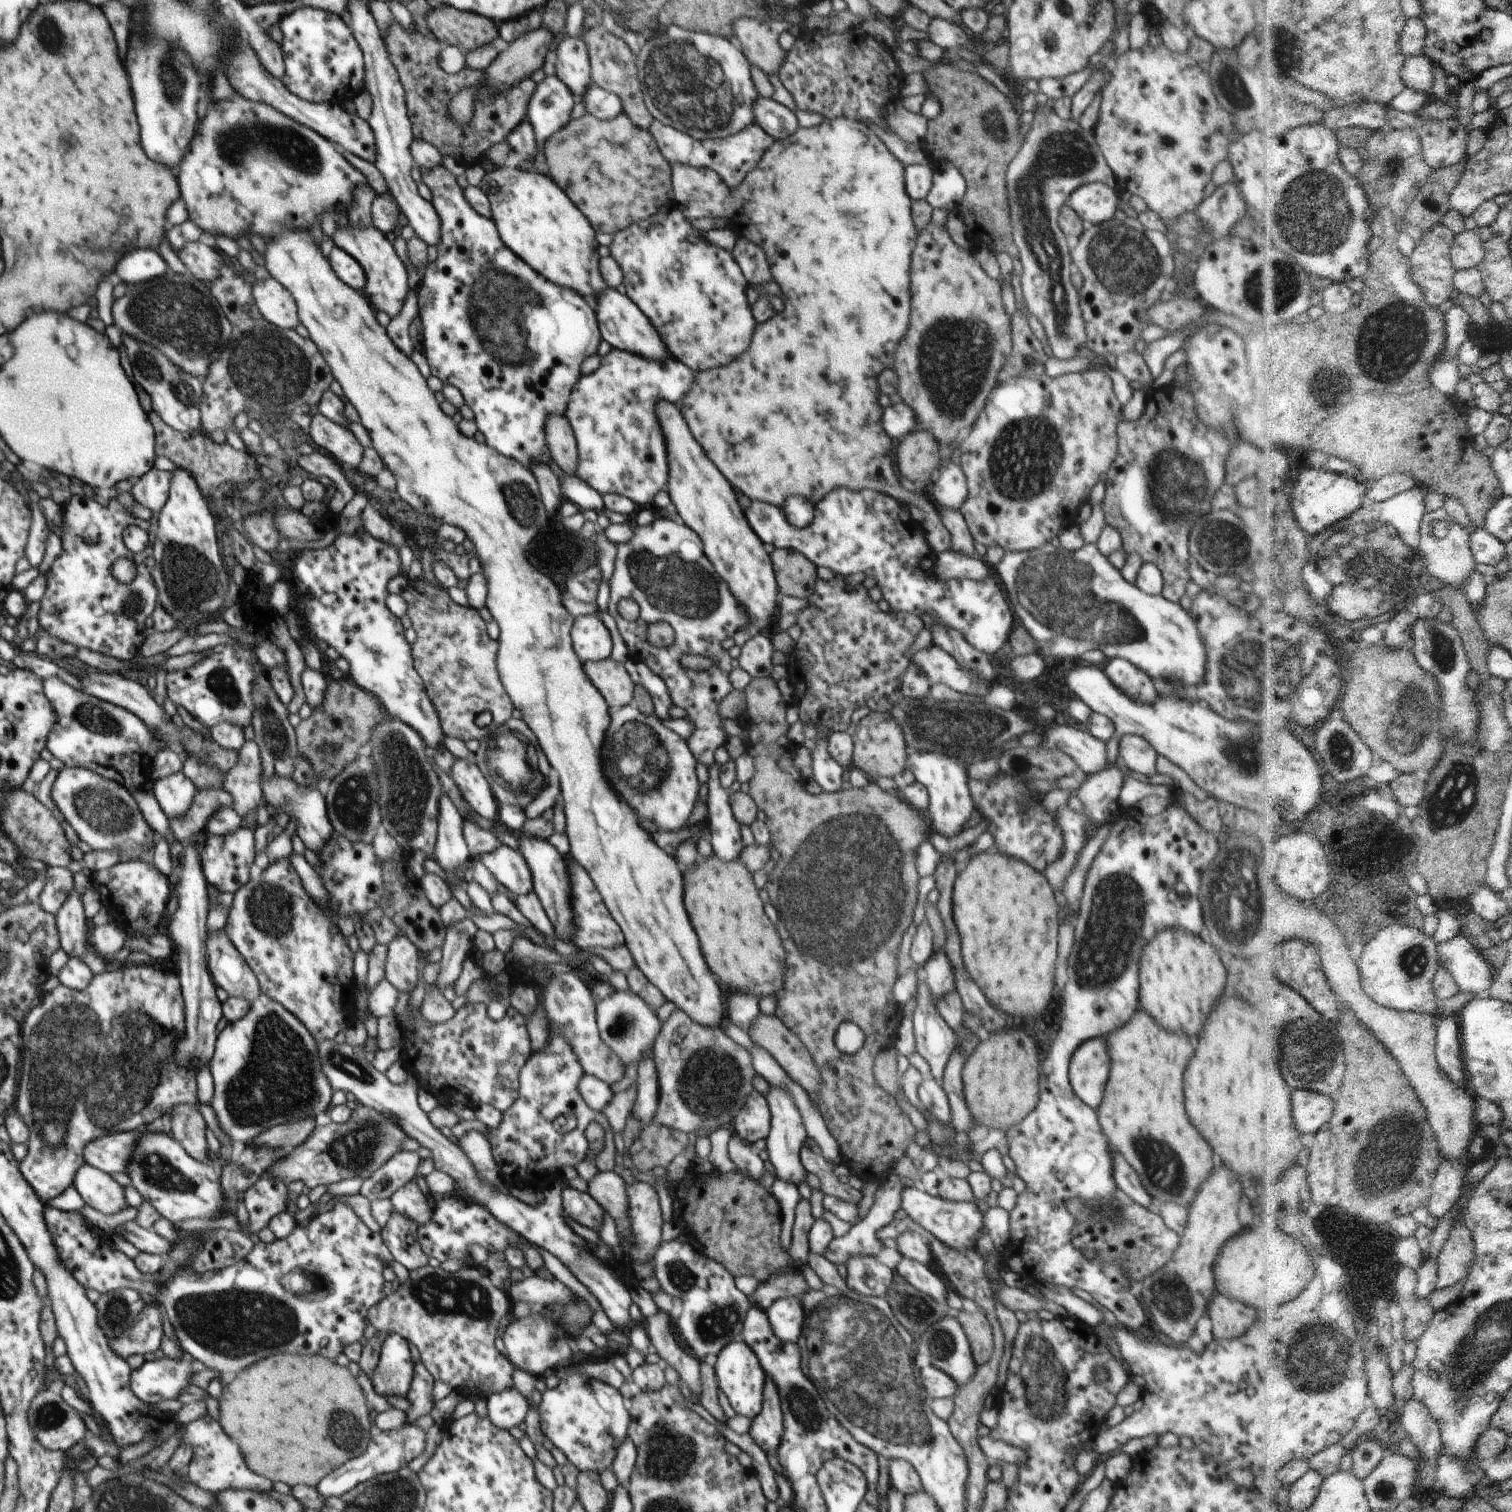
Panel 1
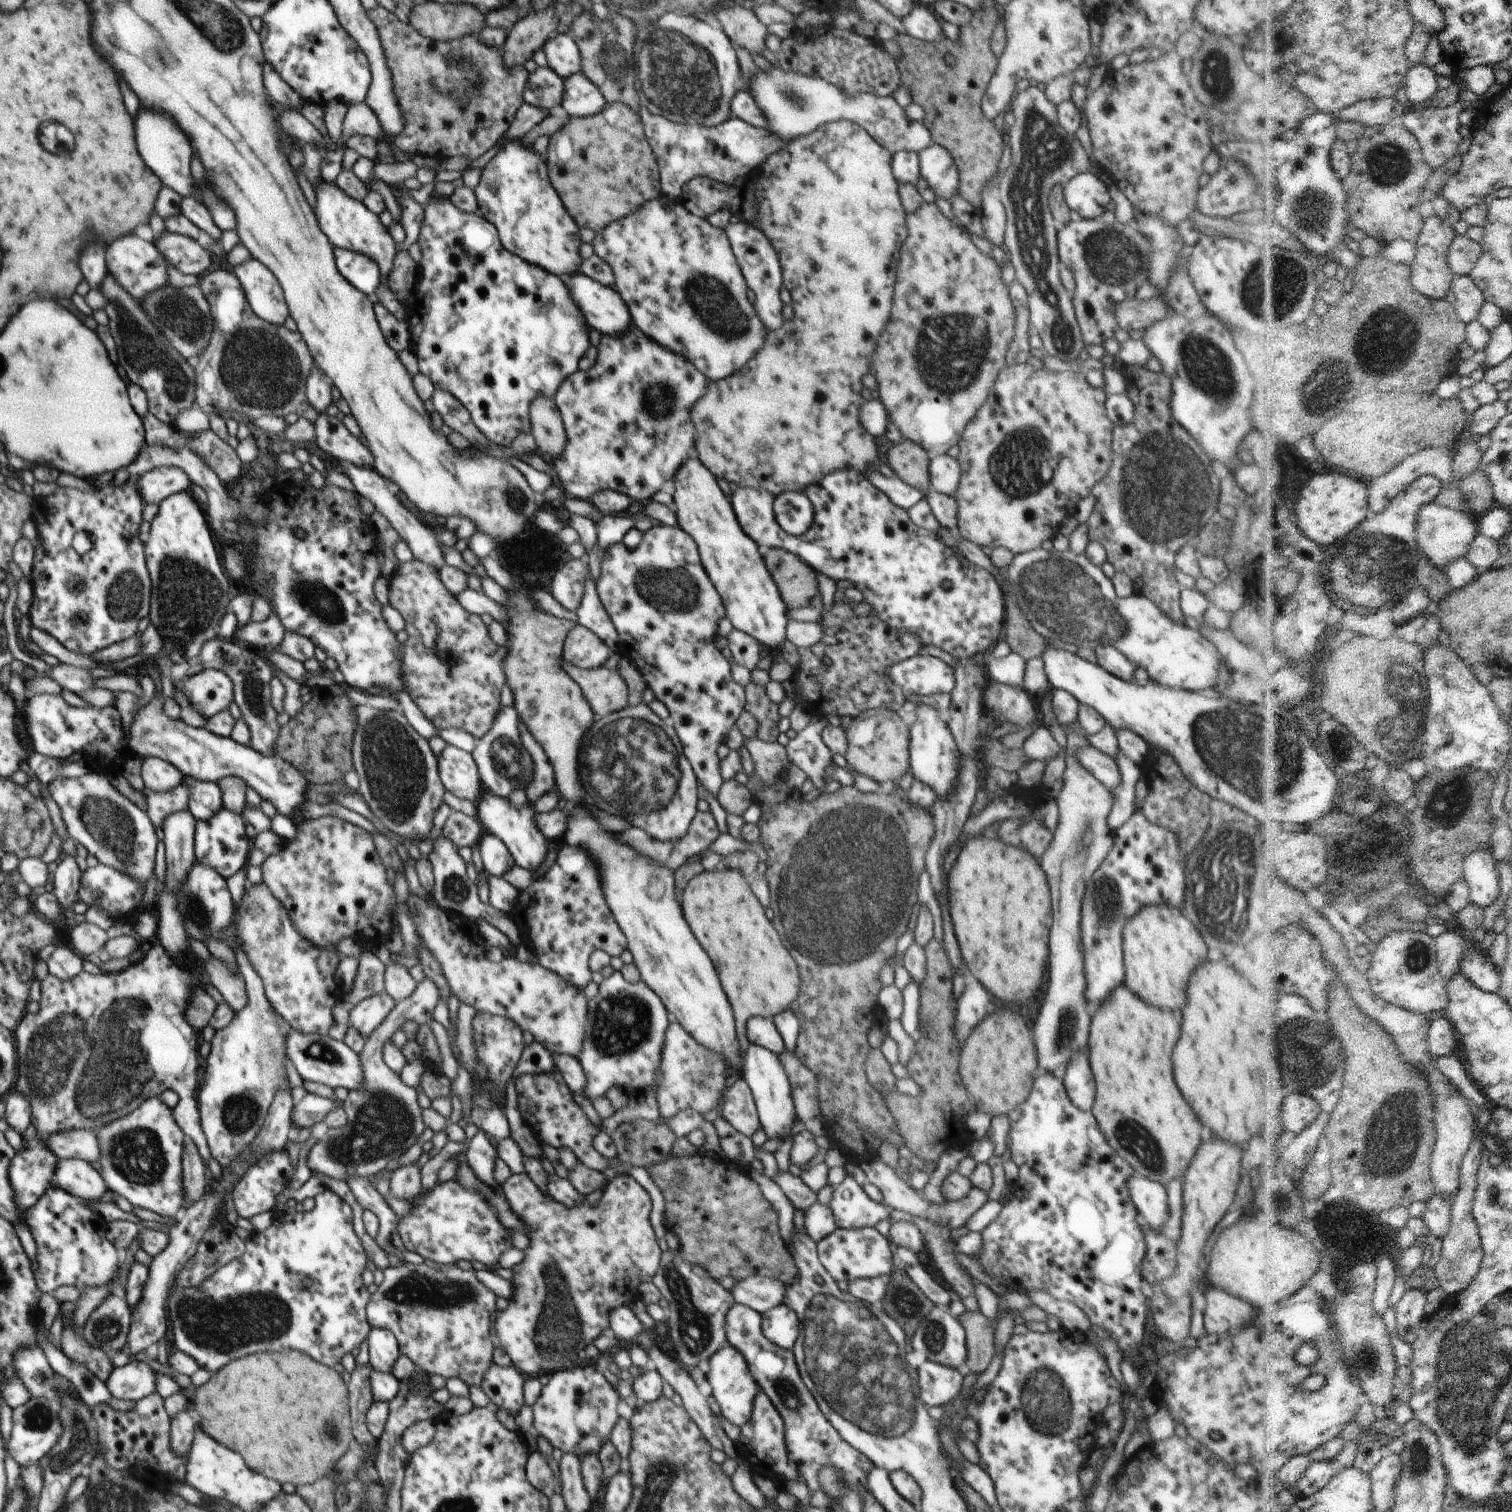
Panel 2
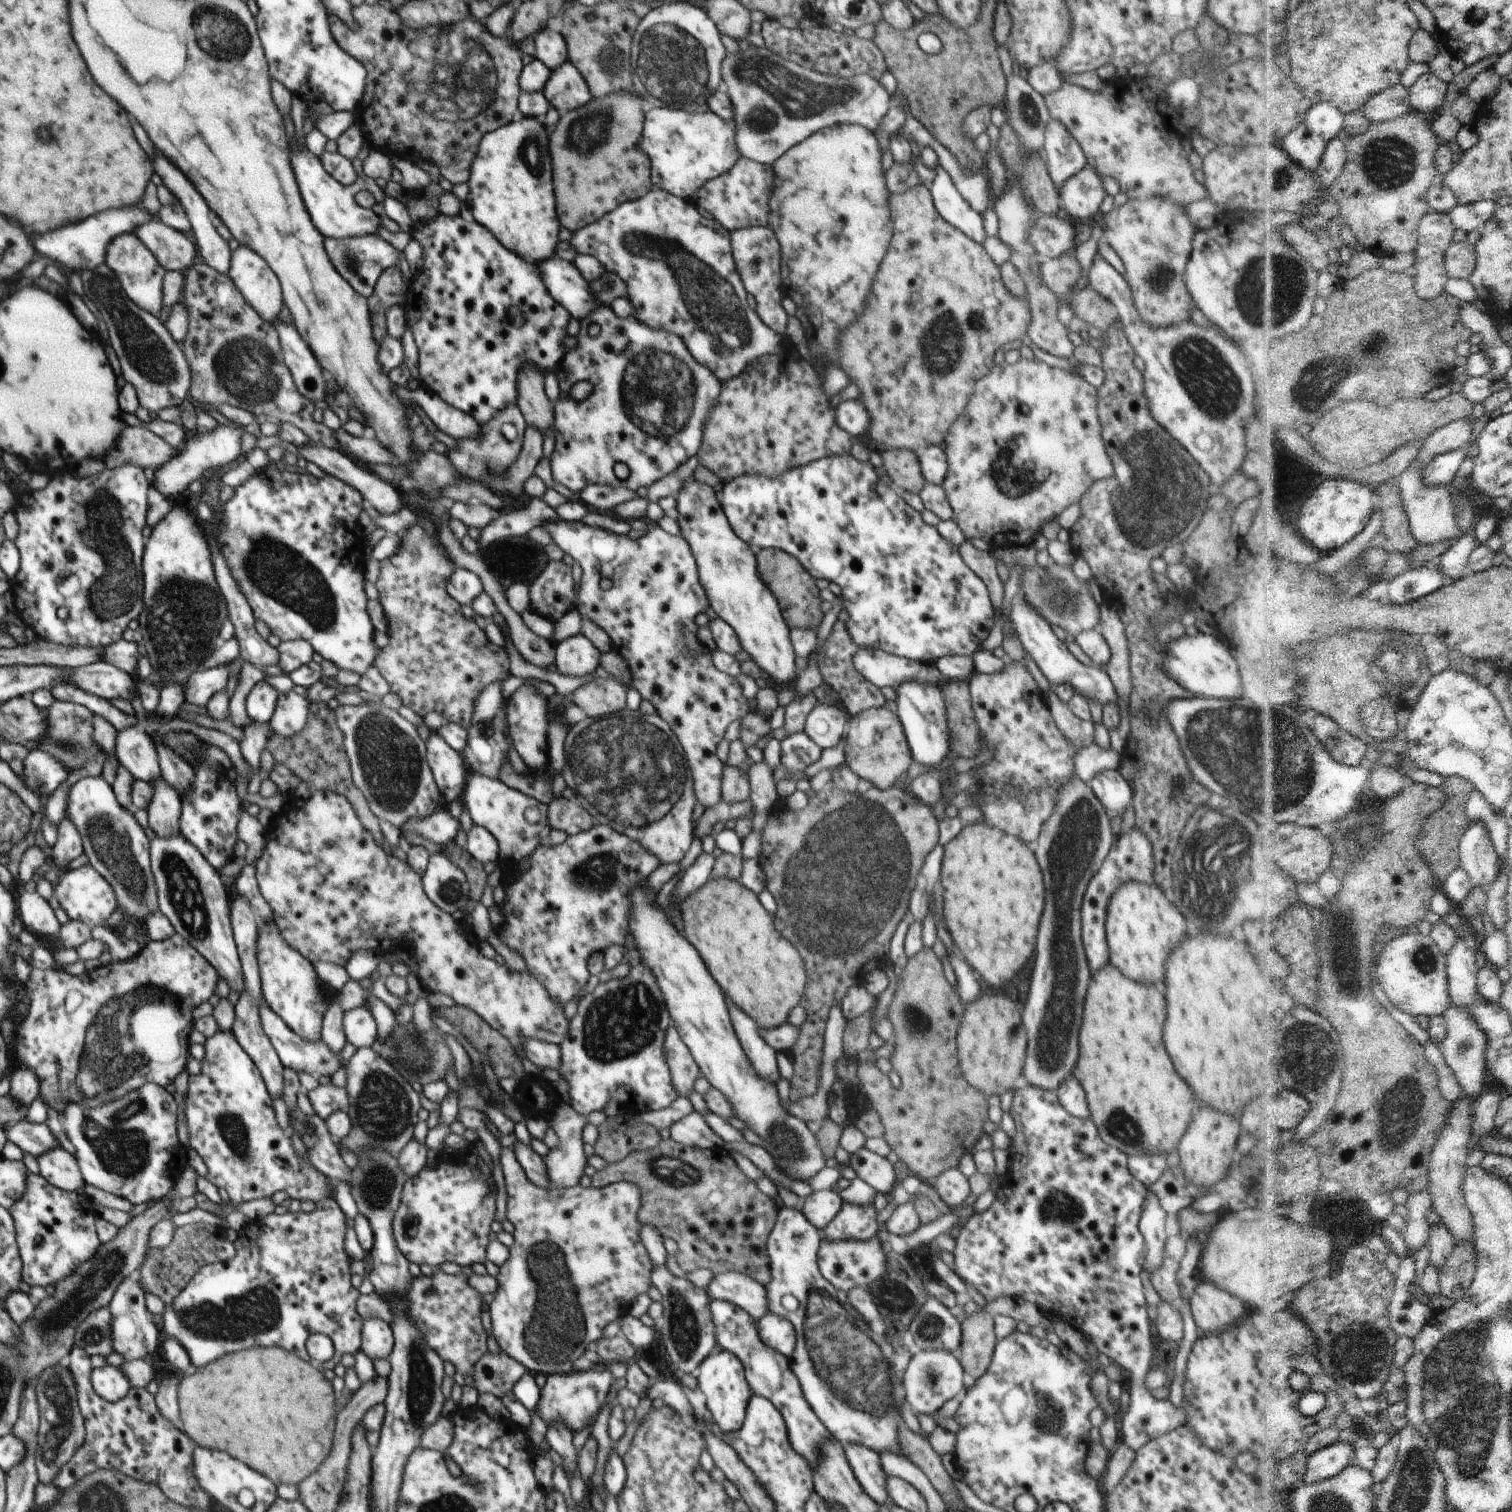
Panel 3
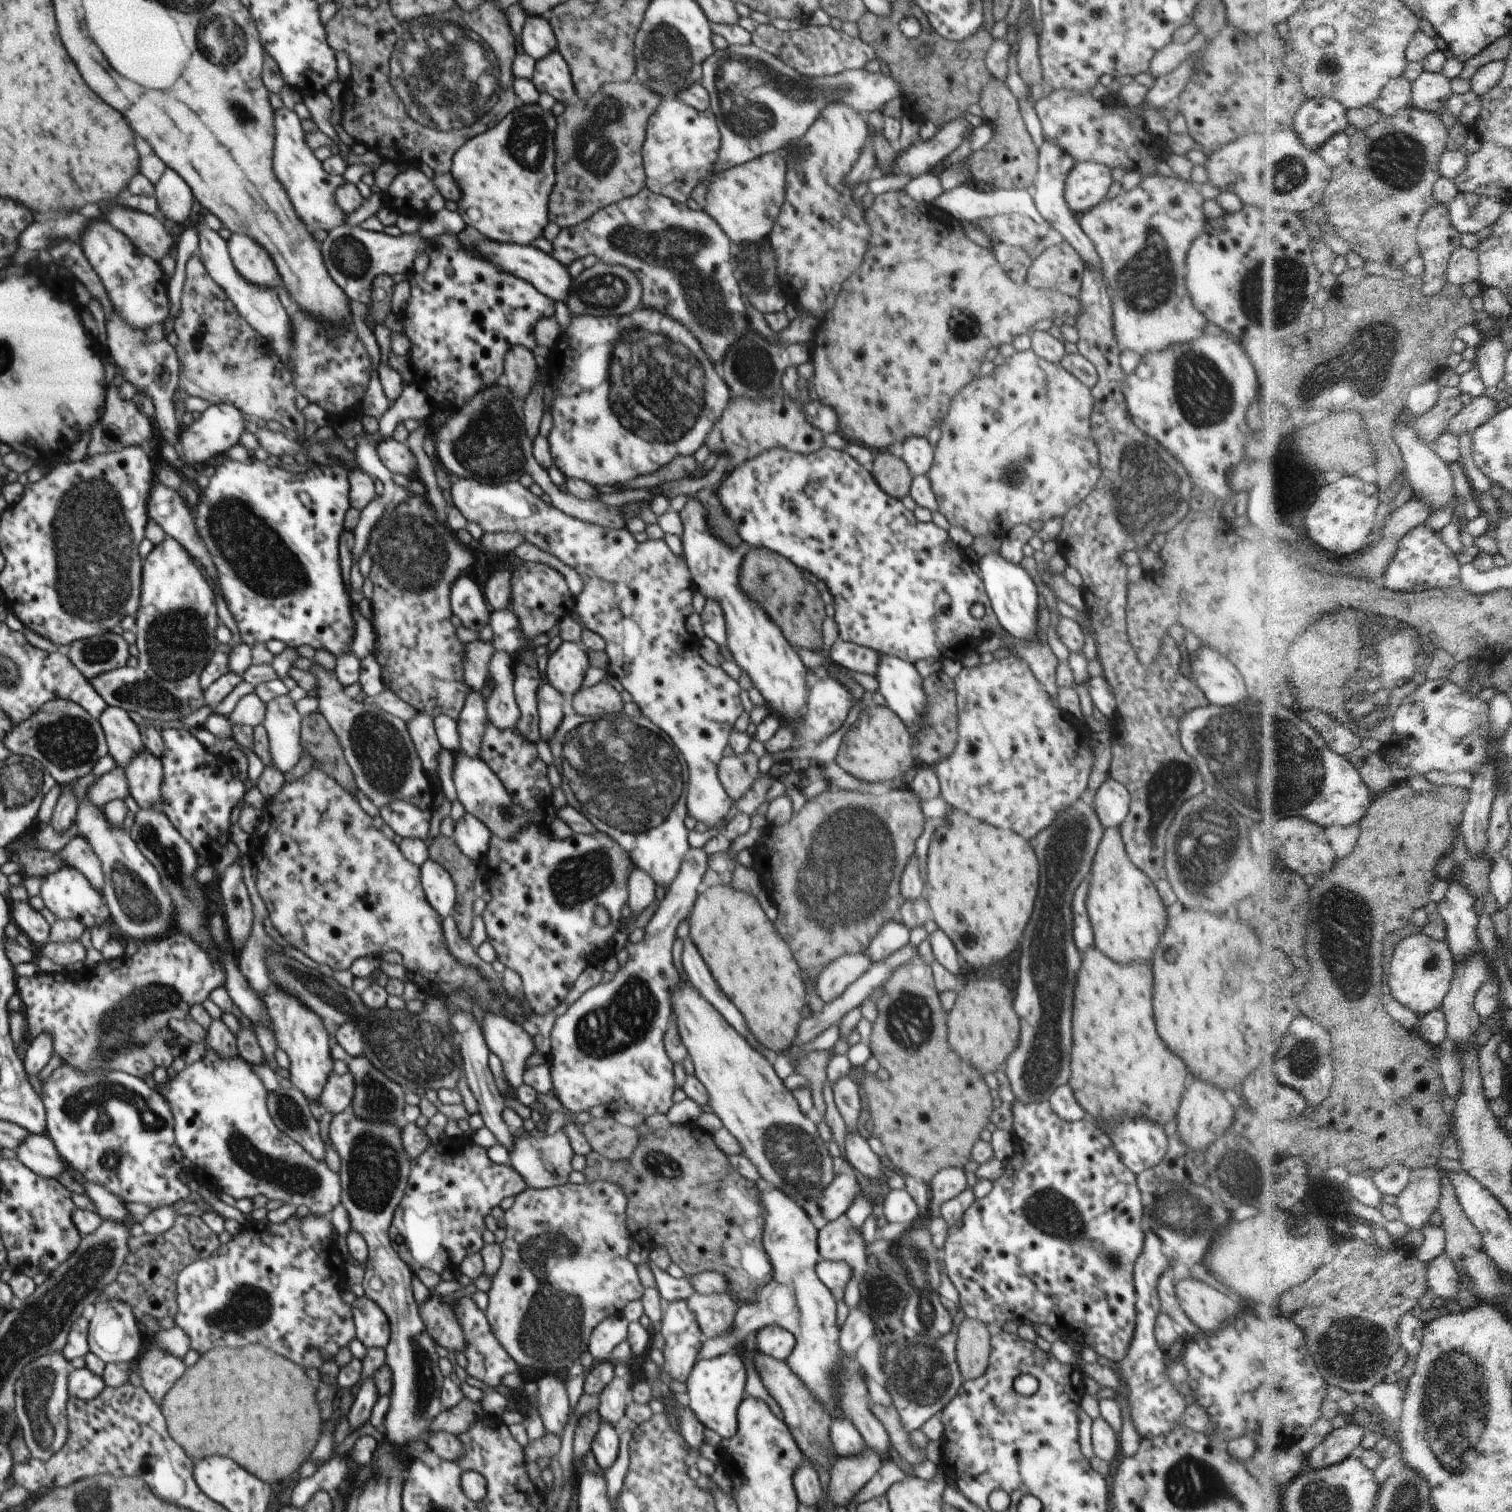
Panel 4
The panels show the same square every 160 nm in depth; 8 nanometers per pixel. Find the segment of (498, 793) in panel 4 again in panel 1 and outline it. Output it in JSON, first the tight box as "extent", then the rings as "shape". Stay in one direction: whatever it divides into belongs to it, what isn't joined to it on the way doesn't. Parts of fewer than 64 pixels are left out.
{"extent":[516,834,575,944],"shape":[[[516,834],[520,848],[518,851],[526,859],[530,867],[533,878],[533,891],[537,894],[546,914],[553,924],[555,935],[560,940],[568,941],[570,944],[571,937],[575,932],[573,908],[571,907],[571,880],[567,871],[566,858],[547,840],[529,835]]]}

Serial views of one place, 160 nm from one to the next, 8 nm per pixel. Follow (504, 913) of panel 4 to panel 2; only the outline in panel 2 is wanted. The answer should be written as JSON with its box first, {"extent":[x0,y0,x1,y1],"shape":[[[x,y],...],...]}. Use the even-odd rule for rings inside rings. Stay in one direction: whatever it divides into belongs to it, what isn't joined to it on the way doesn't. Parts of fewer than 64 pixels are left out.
{"extent":[509,810,720,989],"shape":[[[709,810],[705,812],[698,811],[692,819],[686,836],[677,841],[663,843],[662,841],[653,839],[645,830],[634,826],[624,832],[618,832],[618,834],[615,834],[615,837],[618,836],[623,843],[626,842],[626,844],[630,845],[635,851],[638,851],[639,855],[644,854],[647,858],[660,862],[662,866],[668,866],[668,868],[672,868],[674,871],[691,857],[696,857],[697,855],[708,851],[711,844],[720,836],[720,834],[714,816]],[[563,842],[552,868],[521,891],[516,904],[509,911],[510,918],[520,928],[522,936],[528,936],[525,943],[538,957],[538,964],[555,972],[579,989],[584,989],[592,981],[589,958],[595,950],[602,949],[611,957],[620,957],[627,949],[626,937],[608,908],[597,865],[584,850],[581,846],[571,847]]]}

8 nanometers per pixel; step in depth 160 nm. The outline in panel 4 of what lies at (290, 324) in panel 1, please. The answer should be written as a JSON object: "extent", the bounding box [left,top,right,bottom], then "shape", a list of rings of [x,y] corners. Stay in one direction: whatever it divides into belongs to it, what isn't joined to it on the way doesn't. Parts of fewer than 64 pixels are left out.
{"extent":[227,233,281,289],"shape":[[[232,233],[227,240],[227,247],[234,268],[246,282],[269,289],[272,286],[277,289],[276,284],[281,285],[273,260],[270,260],[266,250],[260,248],[252,238]]]}

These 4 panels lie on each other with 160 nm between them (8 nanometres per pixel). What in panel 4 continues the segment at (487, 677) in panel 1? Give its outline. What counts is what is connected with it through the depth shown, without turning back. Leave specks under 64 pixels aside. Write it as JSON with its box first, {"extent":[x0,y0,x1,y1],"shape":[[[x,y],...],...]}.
{"extent":[365,494,472,721],"shape":[[[409,494],[401,504],[388,506],[368,536],[365,551],[372,556],[369,578],[375,593],[371,600],[371,623],[376,636],[373,655],[381,666],[382,684],[386,689],[393,690],[404,702],[433,719],[446,714],[456,721],[471,690],[462,676],[466,643],[456,636],[456,627],[450,622],[453,612],[449,597],[452,584],[472,564],[472,556],[466,552],[468,548],[462,548],[455,533],[442,526],[436,516],[427,495]]]}

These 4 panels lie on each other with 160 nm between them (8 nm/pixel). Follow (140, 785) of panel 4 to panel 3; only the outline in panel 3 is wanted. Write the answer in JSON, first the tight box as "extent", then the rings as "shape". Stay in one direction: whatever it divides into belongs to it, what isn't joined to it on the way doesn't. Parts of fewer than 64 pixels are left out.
{"extent":[146,776,182,838],"shape":[[[162,776],[150,784],[155,789],[152,800],[146,808],[149,826],[160,838],[177,837],[181,834],[182,805],[179,792],[176,792]]]}

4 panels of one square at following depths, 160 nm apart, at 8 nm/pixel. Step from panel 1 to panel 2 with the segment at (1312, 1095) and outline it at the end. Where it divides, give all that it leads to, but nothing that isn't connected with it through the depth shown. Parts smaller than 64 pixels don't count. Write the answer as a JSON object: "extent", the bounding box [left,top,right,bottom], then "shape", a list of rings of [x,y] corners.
{"extent":[1283,1092,1324,1135],"shape":[[[1292,1092],[1285,1100],[1283,1126],[1294,1135],[1304,1132],[1324,1112],[1322,1103],[1314,1096]]]}

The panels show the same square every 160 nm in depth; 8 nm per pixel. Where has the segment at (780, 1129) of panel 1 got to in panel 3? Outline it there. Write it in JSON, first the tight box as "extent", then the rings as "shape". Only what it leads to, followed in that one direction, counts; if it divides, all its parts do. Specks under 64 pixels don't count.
{"extent":[730,1008,781,1086],"shape":[[[730,1008],[730,1018],[741,1047],[756,1074],[776,1086],[781,1078],[776,1063],[777,1051],[761,1038],[757,1022],[753,1018],[748,1018],[745,1012],[738,1008]]]}

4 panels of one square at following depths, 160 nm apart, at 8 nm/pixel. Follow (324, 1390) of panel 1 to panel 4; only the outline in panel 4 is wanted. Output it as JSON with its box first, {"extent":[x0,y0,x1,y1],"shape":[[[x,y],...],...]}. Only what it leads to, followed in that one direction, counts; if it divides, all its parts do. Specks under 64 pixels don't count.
{"extent":[160,1346,322,1485],"shape":[[[248,1346],[244,1354],[242,1350],[216,1348],[204,1354],[196,1366],[186,1368],[184,1376],[166,1394],[160,1408],[168,1418],[169,1433],[178,1444],[182,1444],[183,1449],[186,1448],[186,1452],[190,1452],[194,1462],[202,1460],[202,1456],[214,1456],[214,1452],[218,1452],[218,1456],[230,1456],[230,1460],[242,1464],[246,1472],[254,1472],[253,1475],[260,1480],[271,1485],[282,1485],[286,1476],[298,1471],[304,1462],[310,1460],[310,1452],[314,1451],[320,1439],[322,1414],[316,1402],[316,1392],[304,1368],[282,1356],[276,1356],[274,1352],[264,1352],[264,1346]]]}

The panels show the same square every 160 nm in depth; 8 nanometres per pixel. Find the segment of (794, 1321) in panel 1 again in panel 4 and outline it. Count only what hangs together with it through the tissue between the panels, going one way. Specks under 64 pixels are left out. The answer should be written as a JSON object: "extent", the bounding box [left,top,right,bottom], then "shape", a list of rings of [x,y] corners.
{"extent":[753,1325,795,1361],"shape":[[[766,1325],[753,1336],[757,1351],[785,1361],[795,1347],[795,1336],[785,1328],[778,1325]]]}

